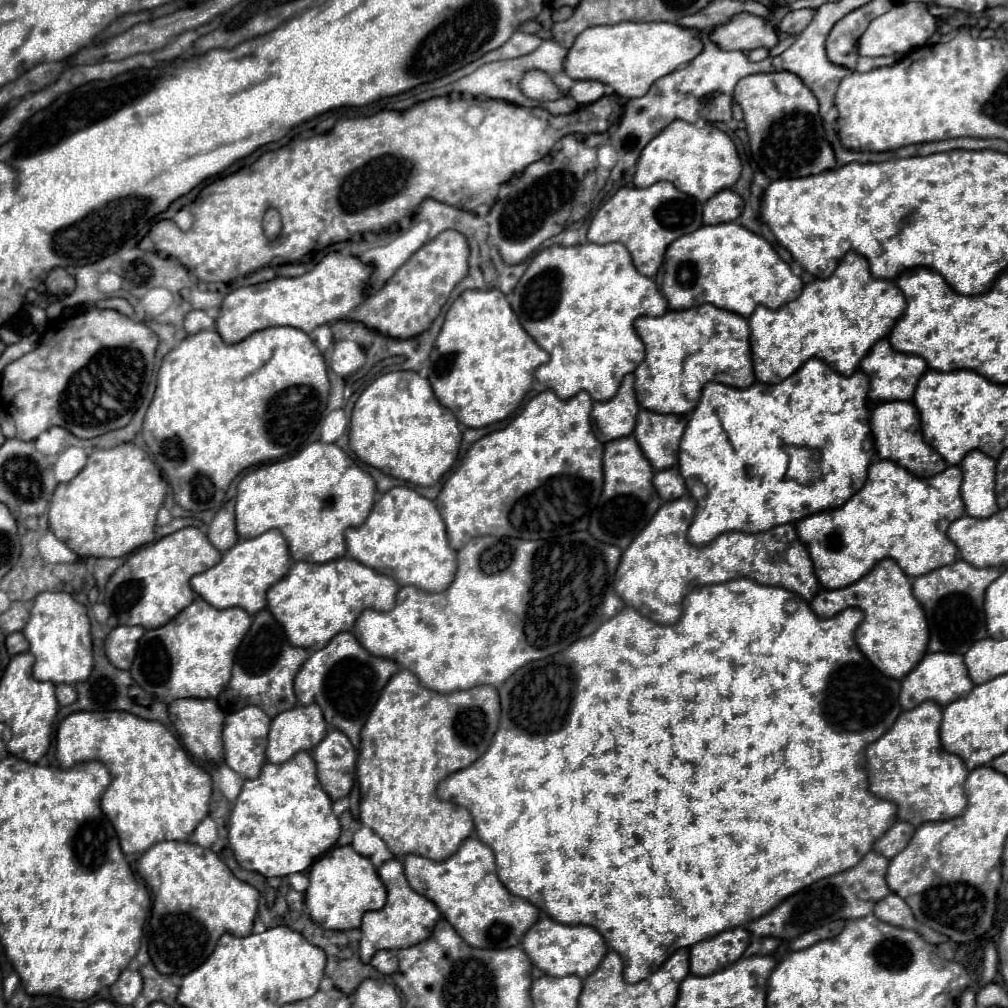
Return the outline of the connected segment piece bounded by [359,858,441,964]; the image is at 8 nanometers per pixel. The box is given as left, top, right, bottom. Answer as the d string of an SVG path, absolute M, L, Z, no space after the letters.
M387 860L379 870L377 870L381 882L387 888L387 904L381 910L373 910L367 912L363 916L363 924L361 924L361 942L359 942L359 952L361 952L361 962L369 964L369 960L373 958L373 954L377 950L399 950L405 946L415 946L421 940L425 940L435 922L441 918L437 906L433 902L429 902L425 896L413 892L407 884L405 872L403 872L403 864L399 860Z

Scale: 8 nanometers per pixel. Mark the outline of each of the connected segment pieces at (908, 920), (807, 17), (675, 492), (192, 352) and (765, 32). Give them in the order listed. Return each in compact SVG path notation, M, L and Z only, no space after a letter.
M893 892L889 896L885 896L881 902L877 902L875 916L881 918L883 922L889 922L889 924L901 926L901 928L915 928L915 926L919 926L917 920L913 918L913 912L905 904L905 900L899 898Z
M803 8L803 10L789 12L783 18L783 22L779 24L779 30L787 32L787 34L801 34L801 30L805 30L805 26L809 26L809 22L813 20L815 12L817 10L813 10L813 8Z
M669 468L669 470L659 470L653 476L653 486L657 490L657 494L663 500L677 500L681 496L687 494L685 490L685 480L681 478L677 468Z
M267 328L237 344L225 344L217 330L201 330L189 334L163 358L155 398L143 422L143 440L171 484L175 502L185 510L201 512L217 508L233 478L247 466L295 454L317 426L327 396L329 380L323 354L303 330Z
M739 14L723 26L717 26L711 34L711 40L717 42L723 50L741 50L749 52L755 48L767 48L779 44L779 32L767 20L751 14Z

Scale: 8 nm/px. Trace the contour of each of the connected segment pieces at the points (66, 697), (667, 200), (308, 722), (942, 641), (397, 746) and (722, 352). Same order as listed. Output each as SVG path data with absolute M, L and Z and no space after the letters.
M57 684L57 700L59 700L61 706L67 706L67 704L75 702L75 698L77 698L77 692L75 692L73 686L69 686L69 684Z
M657 182L649 188L619 188L593 216L587 240L595 244L621 242L631 252L639 274L653 278L663 262L665 248L701 226L701 204L679 192L671 182Z
M317 704L295 706L277 714L271 722L267 760L273 764L287 762L301 750L313 750L327 734L327 722Z
M957 560L949 566L937 568L925 576L915 578L913 594L921 602L929 622L929 646L927 652L955 652L965 654L969 646L987 636L983 624L983 596L985 588L999 576L997 568L973 568L965 560Z
M399 670L387 682L361 730L361 750L357 760L361 824L379 834L397 856L419 854L437 862L449 858L473 832L473 818L465 808L459 808L453 802L441 802L437 798L437 784L449 774L473 764L489 748L499 724L499 712L499 694L495 686L437 694L423 688L409 670Z
M703 304L691 310L669 310L663 316L639 316L635 330L645 344L645 360L635 368L635 392L643 408L657 414L689 414L707 382L749 388L755 382L747 318Z

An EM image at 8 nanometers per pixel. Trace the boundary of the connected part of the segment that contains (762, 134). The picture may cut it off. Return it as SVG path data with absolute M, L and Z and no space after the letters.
M793 72L751 74L735 86L735 102L743 108L755 164L771 178L801 178L835 168L833 148L825 140L815 94Z

